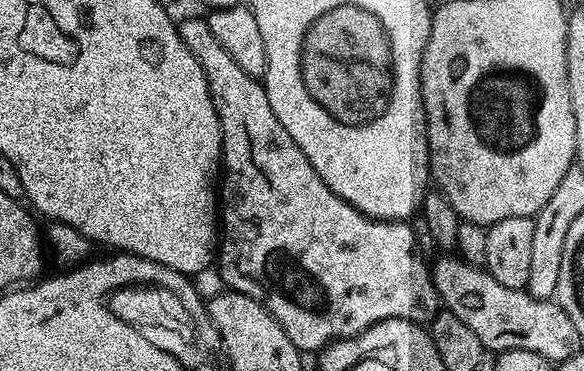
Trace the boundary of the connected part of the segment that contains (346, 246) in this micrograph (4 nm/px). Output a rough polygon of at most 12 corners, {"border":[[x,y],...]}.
{"border":[[203,18],[217,266],[301,352],[440,309],[406,221],[350,206]]}

